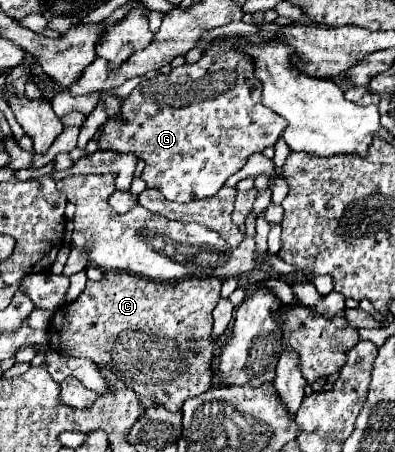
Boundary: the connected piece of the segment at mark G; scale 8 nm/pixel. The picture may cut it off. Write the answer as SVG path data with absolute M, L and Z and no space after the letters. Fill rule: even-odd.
M221 39L213 41L197 63L183 63L169 73L153 75L135 87L131 95L123 99L123 119L109 119L99 129L99 149L113 149L121 155L135 155L145 161L143 181L151 189L159 189L167 199L185 203L193 199L213 197L225 181L237 173L251 153L263 151L275 145L285 129L285 121L261 103L262 87L254 77L251 55L239 51L241 45L249 45L247 39Z

